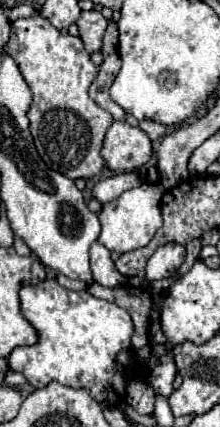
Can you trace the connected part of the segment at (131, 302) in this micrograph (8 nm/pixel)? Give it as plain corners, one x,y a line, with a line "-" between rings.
91,284
87,290
97,298
115,302
117,306
125,308
131,314
133,324
135,324
135,334
131,338
133,350
139,350
141,346
145,346
149,342
149,310
151,310
153,302
151,302
151,294
147,290
133,292
127,286
105,288
101,284

